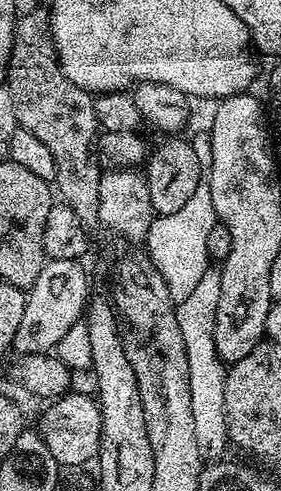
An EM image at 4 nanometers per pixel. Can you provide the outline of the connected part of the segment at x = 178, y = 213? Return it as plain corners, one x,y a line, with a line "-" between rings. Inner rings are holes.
203,182
187,198
183,210
175,210
175,214
157,216
151,222
147,237
148,251
151,253
154,268
163,276
167,284
170,298
178,302
187,298
199,285
204,272
211,267
211,259
207,250
208,235
218,223
216,211
212,206
211,190
208,183

